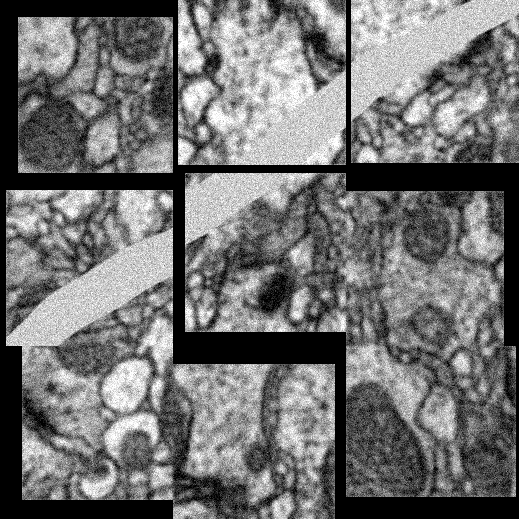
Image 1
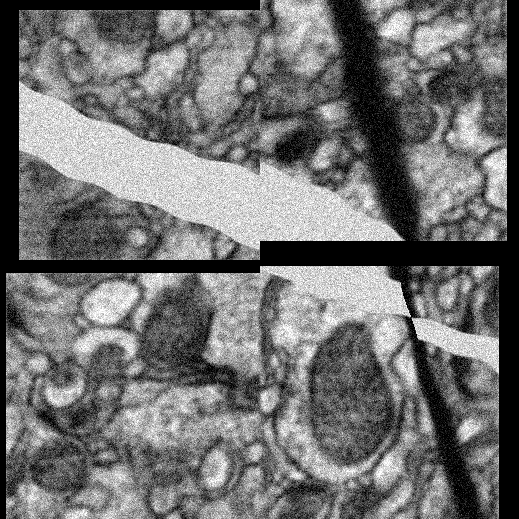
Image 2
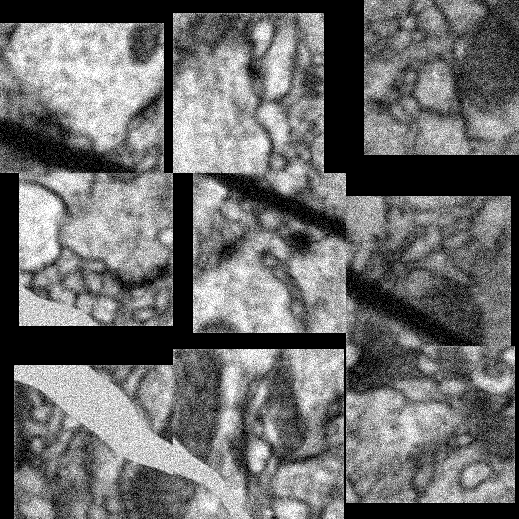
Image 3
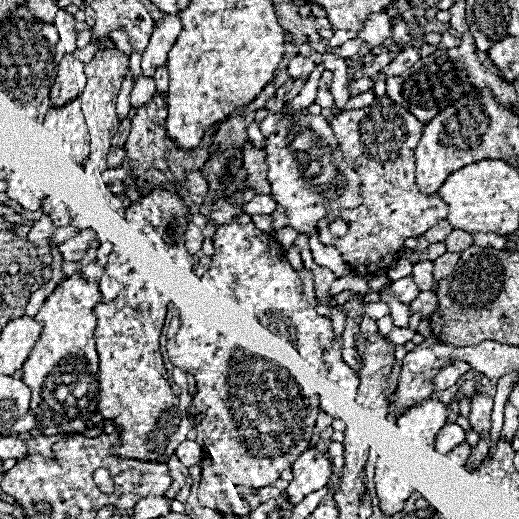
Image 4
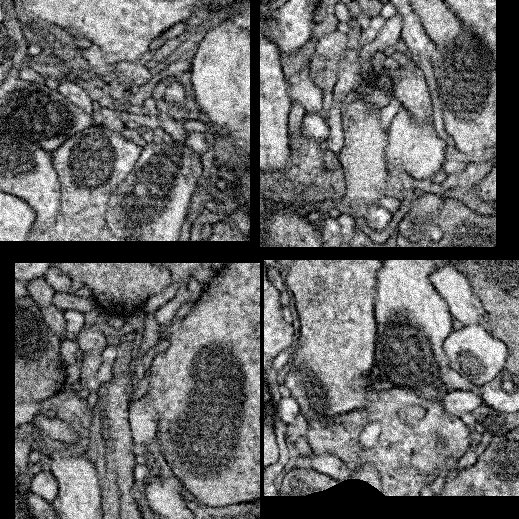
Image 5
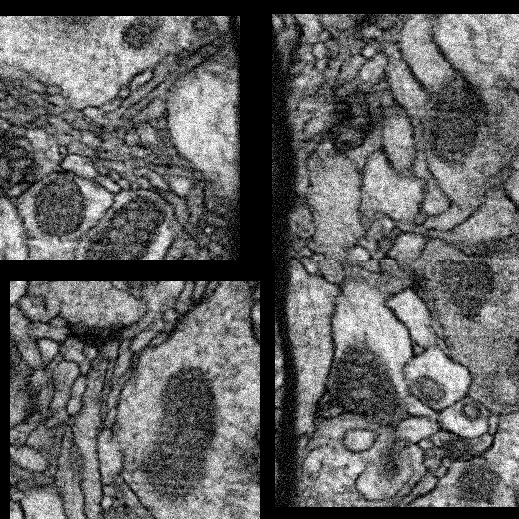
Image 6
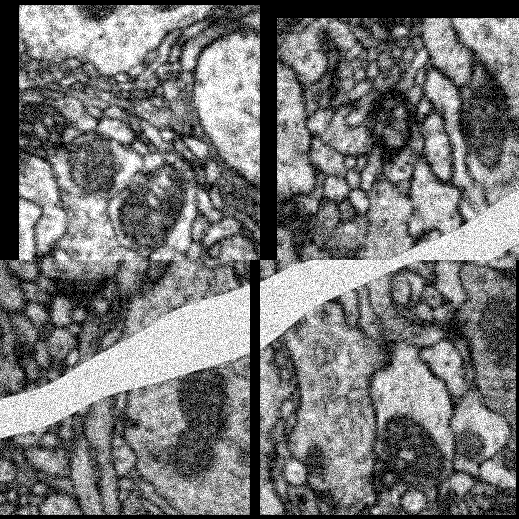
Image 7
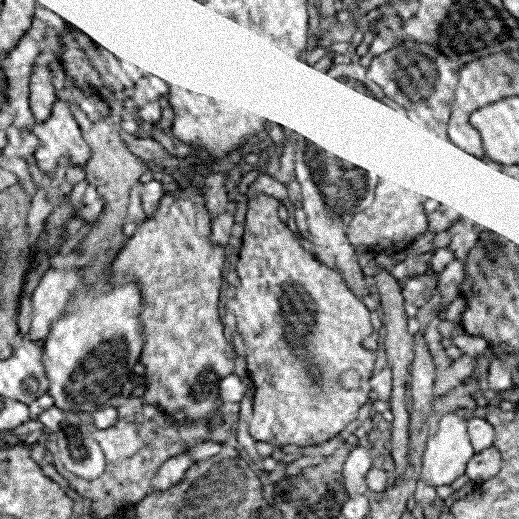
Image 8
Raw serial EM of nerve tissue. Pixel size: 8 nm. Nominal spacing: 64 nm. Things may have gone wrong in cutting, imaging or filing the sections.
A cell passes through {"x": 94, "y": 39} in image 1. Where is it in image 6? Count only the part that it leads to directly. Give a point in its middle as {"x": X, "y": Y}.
{"x": 428, "y": 67}

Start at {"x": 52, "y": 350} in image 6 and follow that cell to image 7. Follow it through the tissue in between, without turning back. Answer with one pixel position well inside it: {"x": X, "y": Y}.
{"x": 36, "y": 314}

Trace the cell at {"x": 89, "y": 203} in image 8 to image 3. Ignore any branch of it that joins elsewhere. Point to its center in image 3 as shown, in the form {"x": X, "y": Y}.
{"x": 329, "y": 202}

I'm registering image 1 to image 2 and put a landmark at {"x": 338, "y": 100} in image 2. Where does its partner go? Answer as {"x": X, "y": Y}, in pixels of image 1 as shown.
{"x": 301, "y": 243}

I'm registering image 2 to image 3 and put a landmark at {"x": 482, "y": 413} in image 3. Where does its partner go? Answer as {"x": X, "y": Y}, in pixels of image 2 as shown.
{"x": 78, "y": 430}

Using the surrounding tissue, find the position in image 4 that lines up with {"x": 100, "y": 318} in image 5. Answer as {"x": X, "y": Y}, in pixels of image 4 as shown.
{"x": 393, "y": 274}

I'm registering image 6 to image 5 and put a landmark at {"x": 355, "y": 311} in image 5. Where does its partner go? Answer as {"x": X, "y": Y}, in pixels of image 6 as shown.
{"x": 313, "y": 336}

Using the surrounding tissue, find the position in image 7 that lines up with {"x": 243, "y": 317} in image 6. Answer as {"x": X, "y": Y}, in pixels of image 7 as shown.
{"x": 226, "y": 265}

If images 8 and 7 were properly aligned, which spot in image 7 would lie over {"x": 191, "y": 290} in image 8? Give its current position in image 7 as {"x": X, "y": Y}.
{"x": 327, "y": 411}

